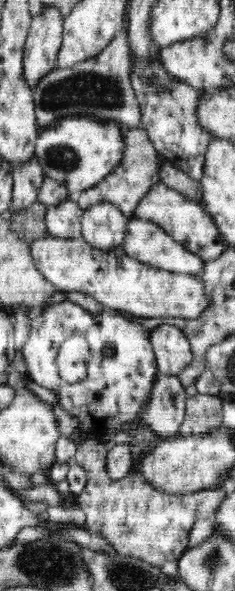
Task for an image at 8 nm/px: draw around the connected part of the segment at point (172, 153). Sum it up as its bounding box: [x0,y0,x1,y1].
[132,56,214,181]

